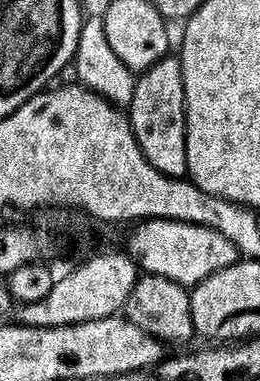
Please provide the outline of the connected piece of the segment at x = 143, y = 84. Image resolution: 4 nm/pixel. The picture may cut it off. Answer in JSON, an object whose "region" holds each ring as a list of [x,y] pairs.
{"region":[[[179,58],[159,59],[153,67],[136,75],[134,97],[126,108],[128,123],[150,165],[173,177],[187,176],[186,113],[184,112],[184,82]]]}

